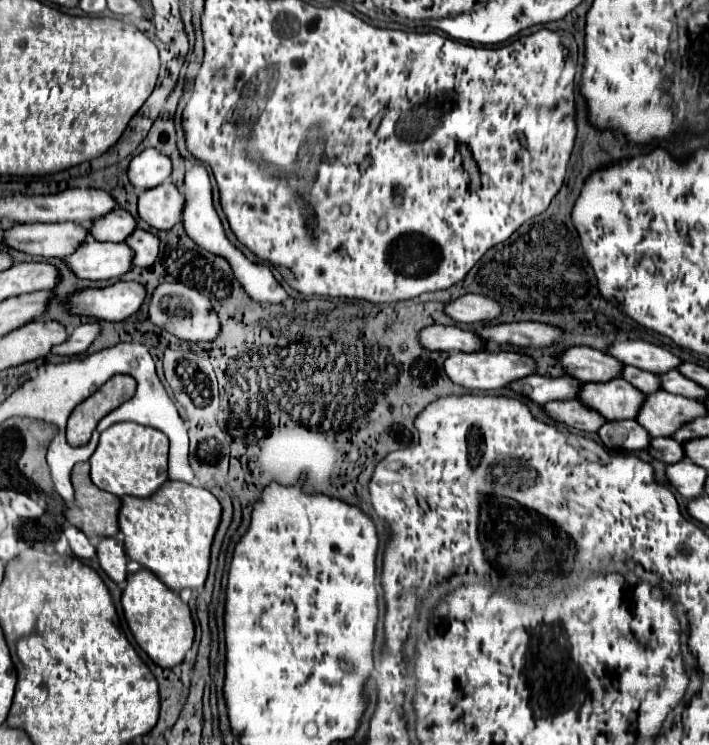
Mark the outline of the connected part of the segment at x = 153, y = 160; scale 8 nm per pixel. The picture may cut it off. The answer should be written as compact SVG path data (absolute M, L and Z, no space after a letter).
M144 149L140 155L136 155L128 169L128 177L138 191L146 191L160 185L164 179L170 177L170 173L172 173L170 157L154 149L150 151Z

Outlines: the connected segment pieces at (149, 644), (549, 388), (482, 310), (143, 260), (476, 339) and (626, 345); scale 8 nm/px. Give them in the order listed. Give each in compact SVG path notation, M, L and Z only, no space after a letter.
M140 569L128 575L128 585L122 593L122 607L128 627L136 643L148 653L148 657L160 667L176 667L194 643L194 621L190 607L168 589L150 569Z
M528 375L522 381L512 383L512 391L516 395L524 395L536 403L548 403L548 401L572 401L578 397L582 391L584 381L572 377L572 375L562 375L558 379L544 377L544 375Z
M462 295L446 305L446 313L460 323L480 323L498 319L502 315L502 305L486 295Z
M138 229L136 233L132 233L132 237L126 241L128 245L132 245L136 257L134 257L134 265L136 267L152 267L156 257L158 257L158 249L160 249L160 237L156 237L150 231Z
M432 325L422 329L420 343L426 349L448 351L448 353L454 351L474 353L484 347L484 341L476 331L464 331L460 327L442 327L442 325Z
M640 339L614 341L608 353L612 353L612 357L620 357L624 365L634 365L638 369L652 371L652 373L668 373L682 363L682 359L672 355L668 349Z

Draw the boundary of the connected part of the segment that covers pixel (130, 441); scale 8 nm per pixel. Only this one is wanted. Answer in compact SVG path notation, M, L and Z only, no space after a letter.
M116 423L100 435L100 443L90 457L90 477L102 491L118 497L150 497L168 479L168 437L138 423Z

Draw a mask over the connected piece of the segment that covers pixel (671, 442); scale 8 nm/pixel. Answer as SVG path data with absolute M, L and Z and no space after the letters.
M658 437L658 439L652 439L650 447L648 447L648 453L664 463L678 463L686 457L684 453L684 445L680 445L676 439L672 437Z

